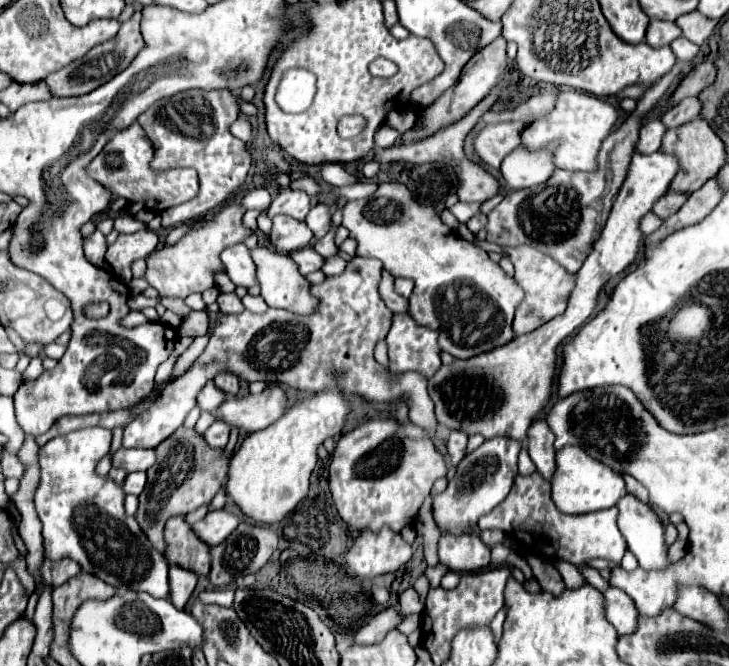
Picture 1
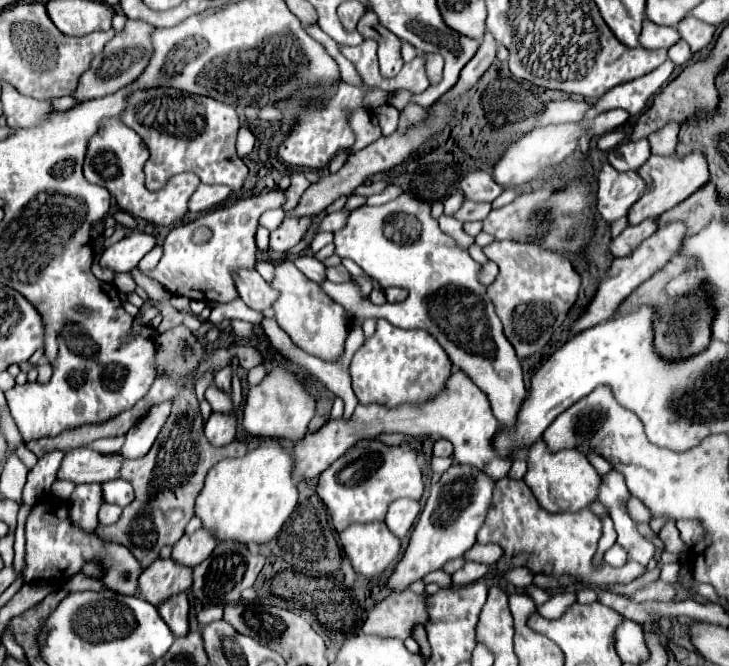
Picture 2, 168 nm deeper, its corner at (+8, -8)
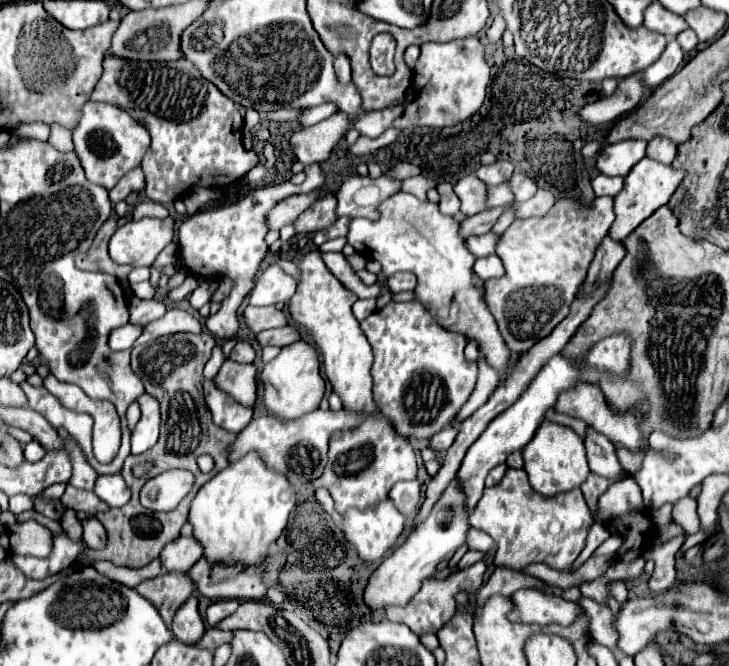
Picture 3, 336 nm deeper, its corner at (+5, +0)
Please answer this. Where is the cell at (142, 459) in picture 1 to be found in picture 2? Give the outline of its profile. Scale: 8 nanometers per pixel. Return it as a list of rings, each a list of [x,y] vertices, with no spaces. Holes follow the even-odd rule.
[[[76,447],[66,451],[62,465],[56,473],[58,479],[72,483],[104,483],[118,477],[122,465],[122,455],[100,455],[86,447]]]

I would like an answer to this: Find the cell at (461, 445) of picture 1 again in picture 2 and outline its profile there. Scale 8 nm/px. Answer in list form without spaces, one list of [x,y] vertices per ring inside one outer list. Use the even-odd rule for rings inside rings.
[[[438,439],[432,447],[434,457],[452,457],[452,443],[448,439]]]

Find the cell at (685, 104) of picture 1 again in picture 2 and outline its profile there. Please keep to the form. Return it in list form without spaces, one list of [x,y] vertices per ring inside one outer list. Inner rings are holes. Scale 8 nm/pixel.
[[[668,123],[664,129],[648,135],[652,155],[672,155],[676,149],[678,131],[680,131],[680,127],[676,123]]]

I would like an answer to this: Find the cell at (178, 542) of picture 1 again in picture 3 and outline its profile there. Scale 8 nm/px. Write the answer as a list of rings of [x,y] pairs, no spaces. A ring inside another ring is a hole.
[[[169,571],[169,573],[161,573],[153,579],[141,581],[135,587],[135,591],[139,595],[143,595],[145,599],[149,599],[157,607],[157,611],[161,613],[165,623],[171,627],[171,619],[173,619],[175,611],[193,593],[193,581],[189,581],[187,573]]]

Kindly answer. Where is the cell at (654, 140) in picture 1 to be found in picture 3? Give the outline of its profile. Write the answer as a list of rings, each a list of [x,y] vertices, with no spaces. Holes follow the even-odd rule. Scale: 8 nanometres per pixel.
[[[619,141],[605,145],[597,155],[597,169],[605,175],[627,175],[635,163],[645,157],[647,141]]]

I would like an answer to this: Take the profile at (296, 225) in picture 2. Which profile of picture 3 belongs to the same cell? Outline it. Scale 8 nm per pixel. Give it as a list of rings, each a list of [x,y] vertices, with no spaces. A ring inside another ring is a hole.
[[[325,195],[319,201],[315,201],[307,211],[303,211],[299,215],[299,219],[293,221],[295,225],[295,233],[311,233],[311,231],[319,231],[329,227],[337,215],[335,215],[335,207],[337,207],[337,199],[333,195]]]

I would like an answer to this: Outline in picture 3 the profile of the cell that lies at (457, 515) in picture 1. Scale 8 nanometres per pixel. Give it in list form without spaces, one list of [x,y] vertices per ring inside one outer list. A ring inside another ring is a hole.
[[[453,479],[449,487],[445,487],[431,515],[423,523],[419,523],[411,531],[407,541],[399,549],[395,549],[393,555],[387,557],[369,577],[369,583],[365,587],[365,603],[373,609],[383,609],[387,605],[405,605],[419,591],[421,581],[431,577],[441,561],[449,561],[453,553],[461,545],[465,545],[469,529],[471,525],[465,509],[465,493],[461,481]]]

